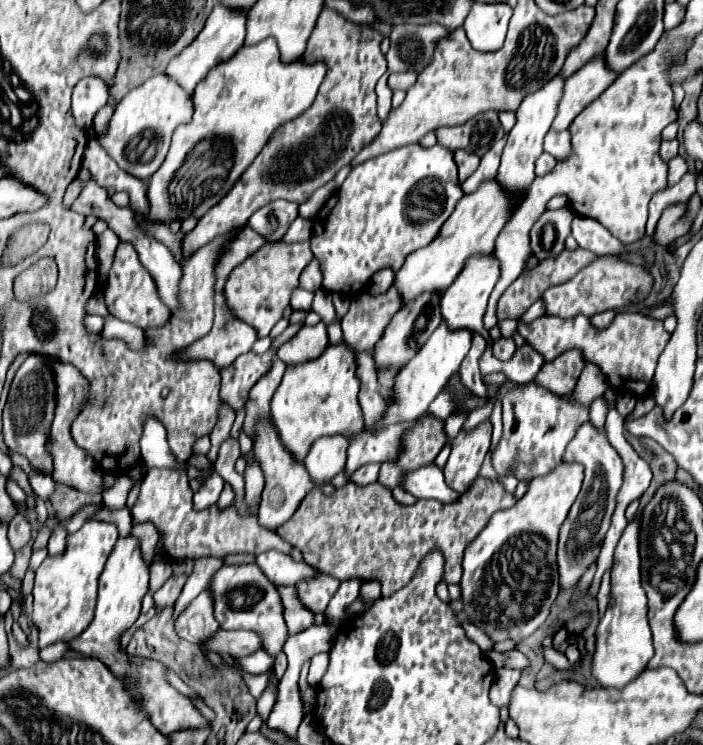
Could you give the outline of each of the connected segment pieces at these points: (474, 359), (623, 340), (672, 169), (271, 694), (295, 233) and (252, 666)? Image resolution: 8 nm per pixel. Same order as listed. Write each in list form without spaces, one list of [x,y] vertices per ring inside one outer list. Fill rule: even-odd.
[[[473,334],[473,344],[471,344],[471,350],[469,354],[465,356],[461,368],[459,368],[459,376],[461,376],[461,382],[465,384],[465,387],[473,394],[479,397],[487,396],[487,386],[483,381],[483,376],[479,368],[479,360],[481,354],[485,352],[485,338],[481,334]]]
[[[619,312],[609,328],[595,328],[587,316],[575,316],[571,320],[561,318],[537,318],[529,326],[519,324],[519,334],[549,362],[559,354],[579,348],[585,362],[593,362],[601,368],[611,388],[625,388],[635,396],[645,396],[651,392],[653,372],[657,358],[669,342],[669,332],[663,328],[661,320],[647,318],[639,312]]]
[[[677,154],[675,158],[671,158],[671,160],[669,160],[669,186],[677,184],[677,182],[683,178],[685,172],[687,172],[687,162],[685,162],[685,158],[683,158],[681,154]]]
[[[273,678],[273,684],[263,692],[263,696],[257,700],[257,714],[263,718],[263,722],[269,718],[269,712],[275,704],[275,686],[277,686],[277,680]]]
[[[295,218],[295,222],[289,226],[287,236],[283,238],[283,242],[303,242],[311,238],[311,222],[305,218]]]
[[[259,650],[257,654],[247,656],[247,658],[241,660],[243,668],[247,668],[251,674],[265,674],[265,672],[269,672],[273,668],[273,662],[275,662],[275,658],[267,650]]]

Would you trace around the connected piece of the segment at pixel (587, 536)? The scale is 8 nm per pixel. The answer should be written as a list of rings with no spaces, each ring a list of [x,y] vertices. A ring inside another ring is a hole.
[[[591,422],[583,424],[575,438],[569,442],[565,452],[565,462],[579,462],[585,466],[583,488],[561,526],[559,546],[557,546],[557,572],[559,572],[559,590],[565,592],[573,588],[587,568],[597,560],[603,538],[611,524],[611,514],[615,510],[615,496],[623,484],[623,462],[615,448],[609,444],[605,434],[599,434]]]

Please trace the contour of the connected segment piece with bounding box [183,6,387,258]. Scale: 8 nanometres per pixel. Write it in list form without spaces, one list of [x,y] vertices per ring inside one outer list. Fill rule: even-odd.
[[[323,8],[303,54],[309,62],[325,60],[327,64],[327,76],[319,88],[313,106],[305,110],[297,120],[289,120],[289,124],[283,124],[281,128],[277,128],[277,132],[273,132],[269,144],[265,144],[257,160],[253,160],[249,172],[245,172],[241,180],[237,180],[233,192],[229,192],[229,196],[225,196],[225,200],[221,200],[217,208],[211,208],[185,236],[185,258],[215,236],[245,226],[255,210],[273,200],[283,198],[295,204],[303,204],[317,188],[333,180],[333,176],[343,166],[347,166],[357,156],[357,152],[361,152],[361,148],[373,142],[373,138],[381,130],[381,120],[377,116],[375,84],[387,70],[387,62],[379,50],[383,38],[385,36],[379,34],[373,24],[353,24],[345,20],[339,12],[333,12],[333,8]],[[321,138],[323,144],[319,144]],[[303,148],[313,148],[313,174],[301,170],[305,168],[305,160],[309,158]]]

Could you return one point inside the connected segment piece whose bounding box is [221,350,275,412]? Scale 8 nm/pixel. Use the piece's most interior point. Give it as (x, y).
(238, 379)

